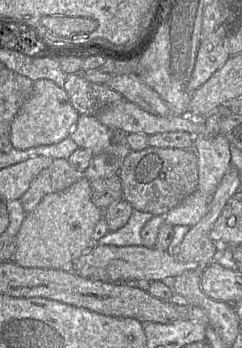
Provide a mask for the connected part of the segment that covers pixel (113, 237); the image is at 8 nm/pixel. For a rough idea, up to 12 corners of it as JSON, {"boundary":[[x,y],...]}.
{"boundary":[[133,210],[128,222],[95,244],[141,246],[141,230],[153,218]]}

